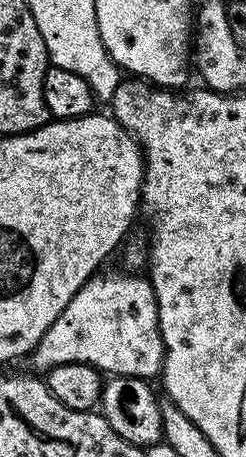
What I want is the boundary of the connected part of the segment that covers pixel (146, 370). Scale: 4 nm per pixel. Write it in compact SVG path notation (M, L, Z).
M97 273L87 279L74 293L70 305L58 313L54 325L46 329L42 341L32 350L30 362L37 367L40 373L47 373L53 367L67 363L89 363L101 373L114 375L133 375L139 379L155 380L164 370L164 342L158 321L158 305L156 294L151 282L147 278L139 279L136 273L123 273L124 275L104 275Z

